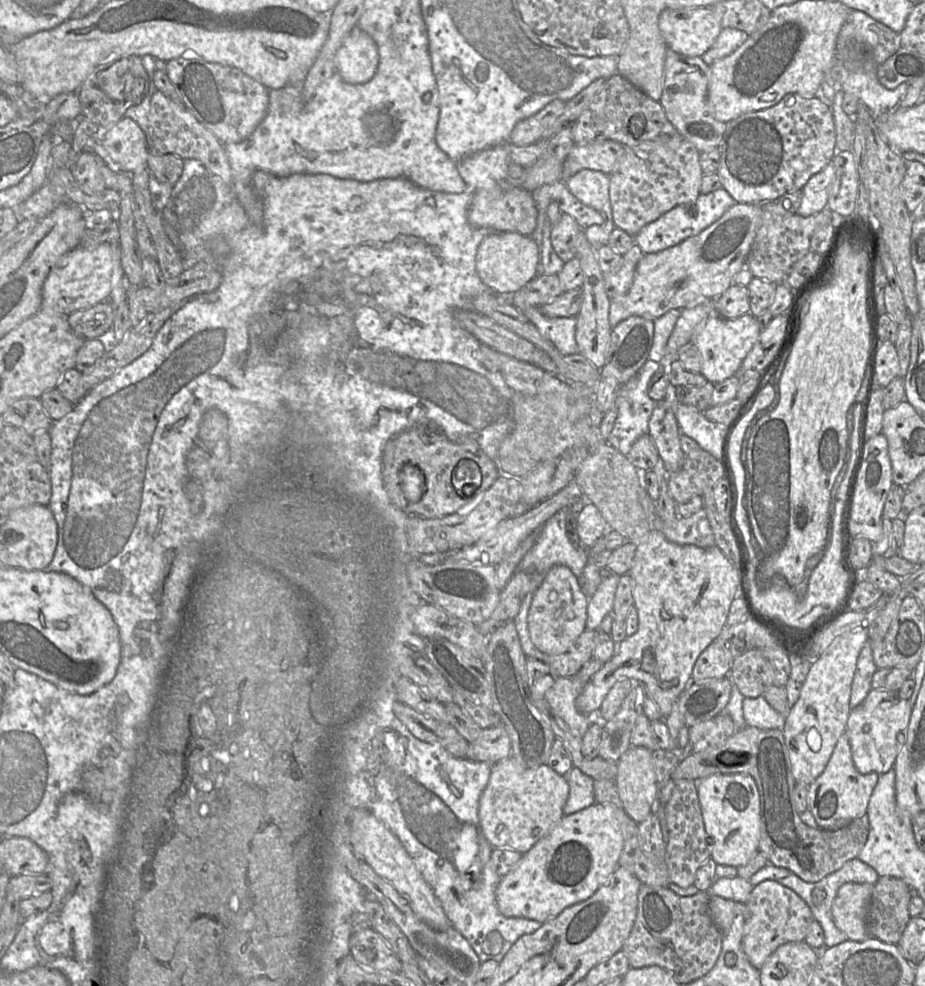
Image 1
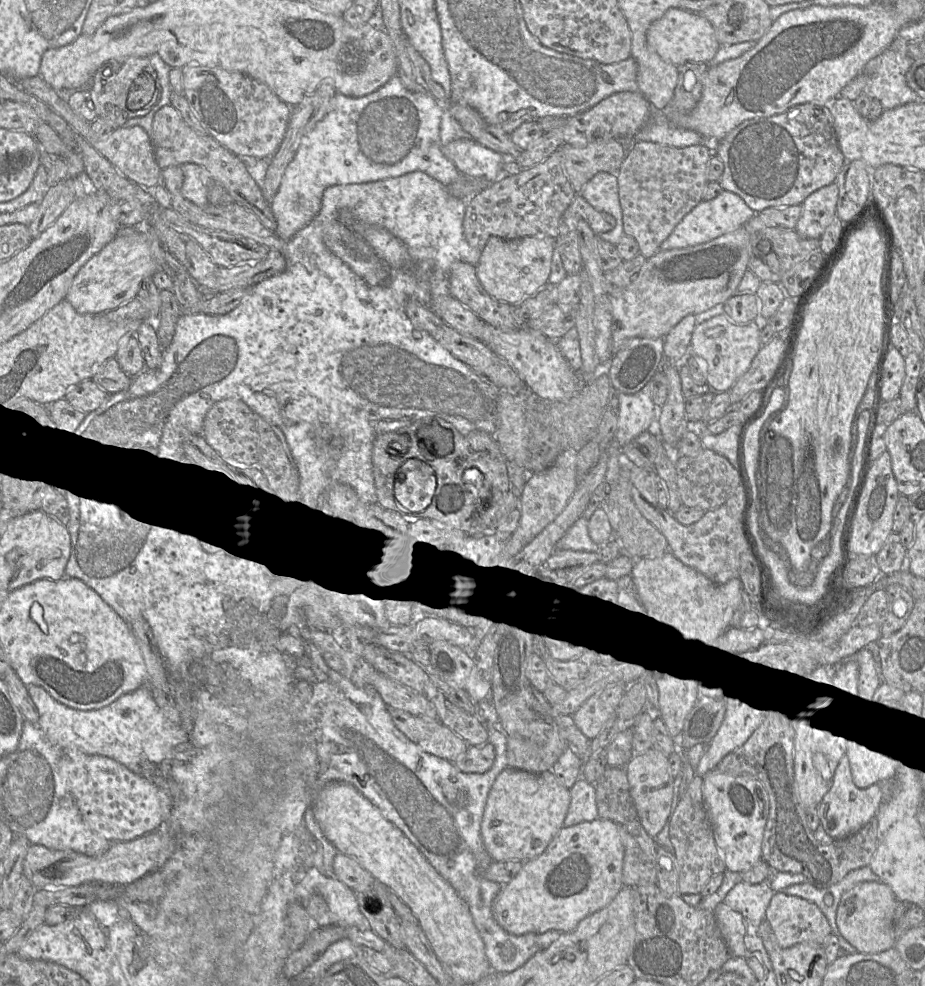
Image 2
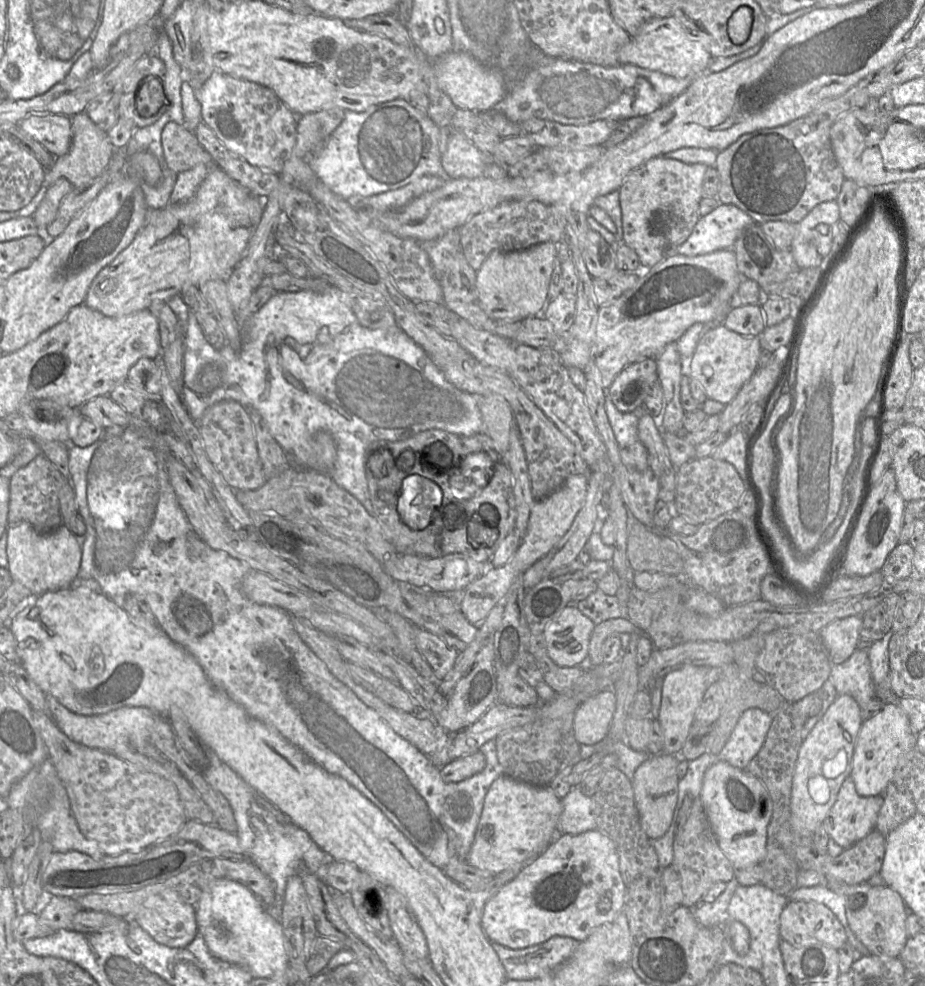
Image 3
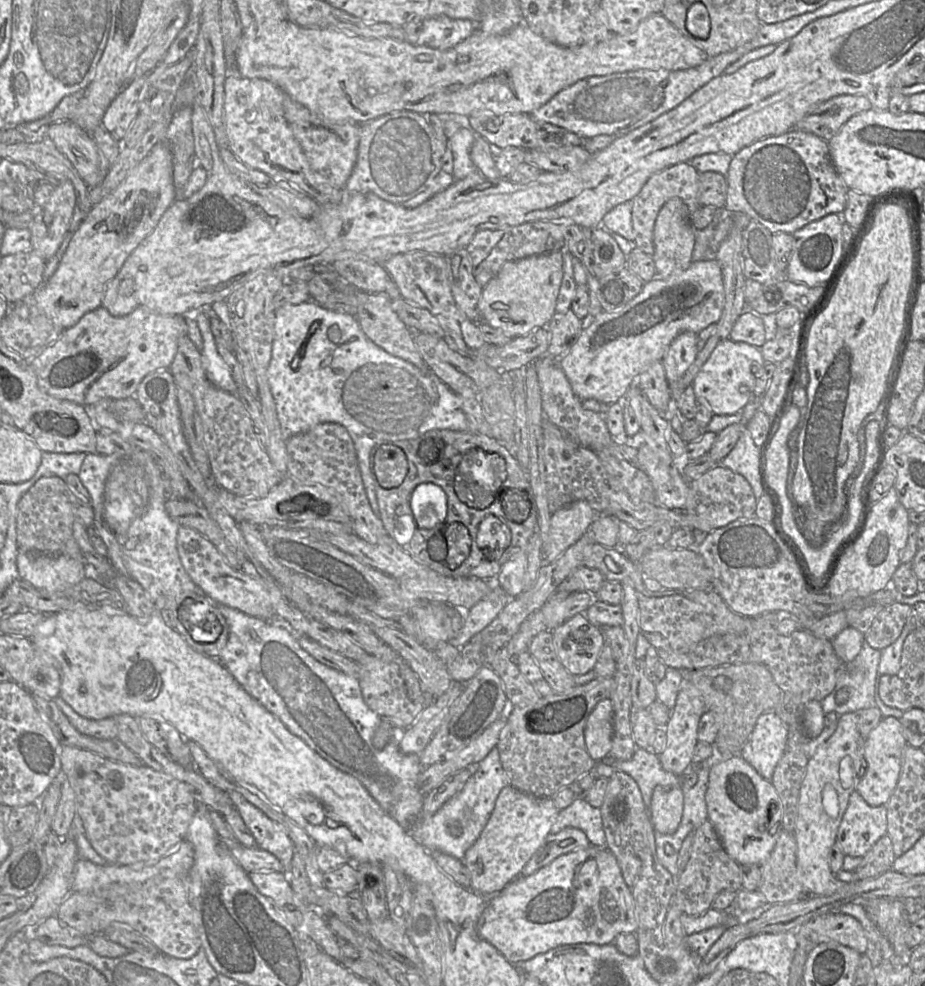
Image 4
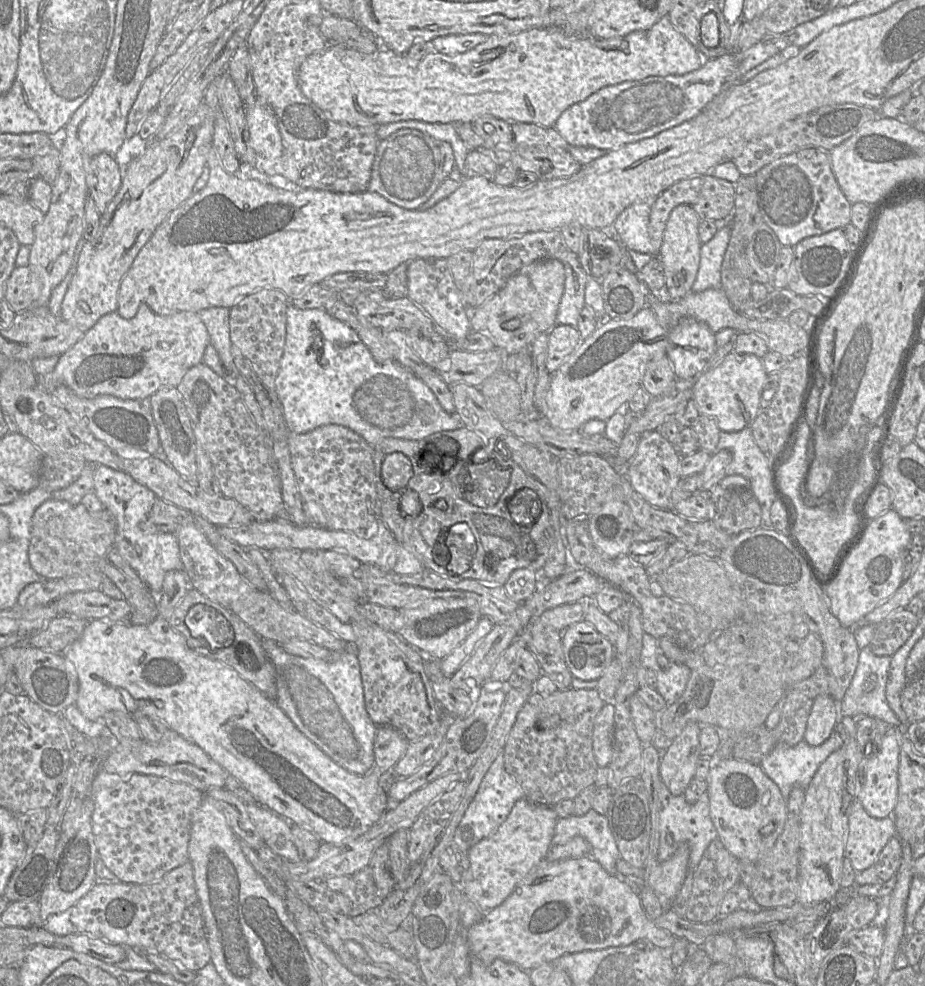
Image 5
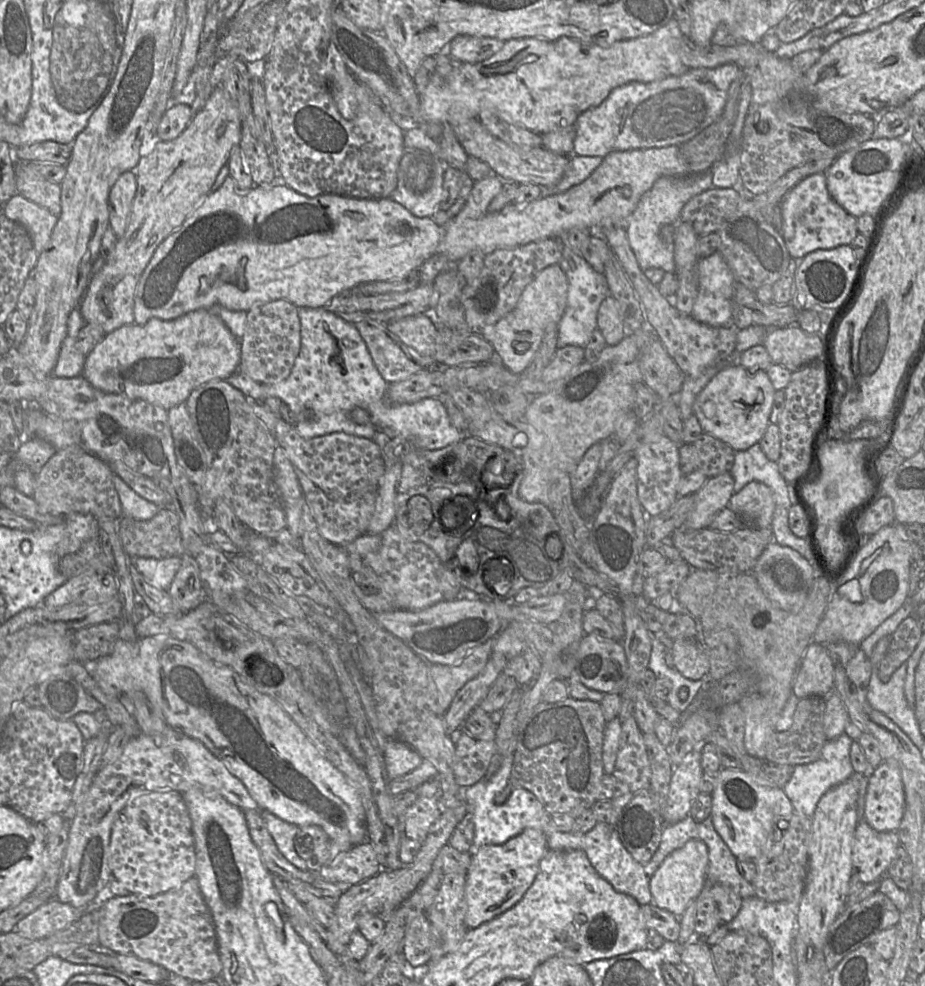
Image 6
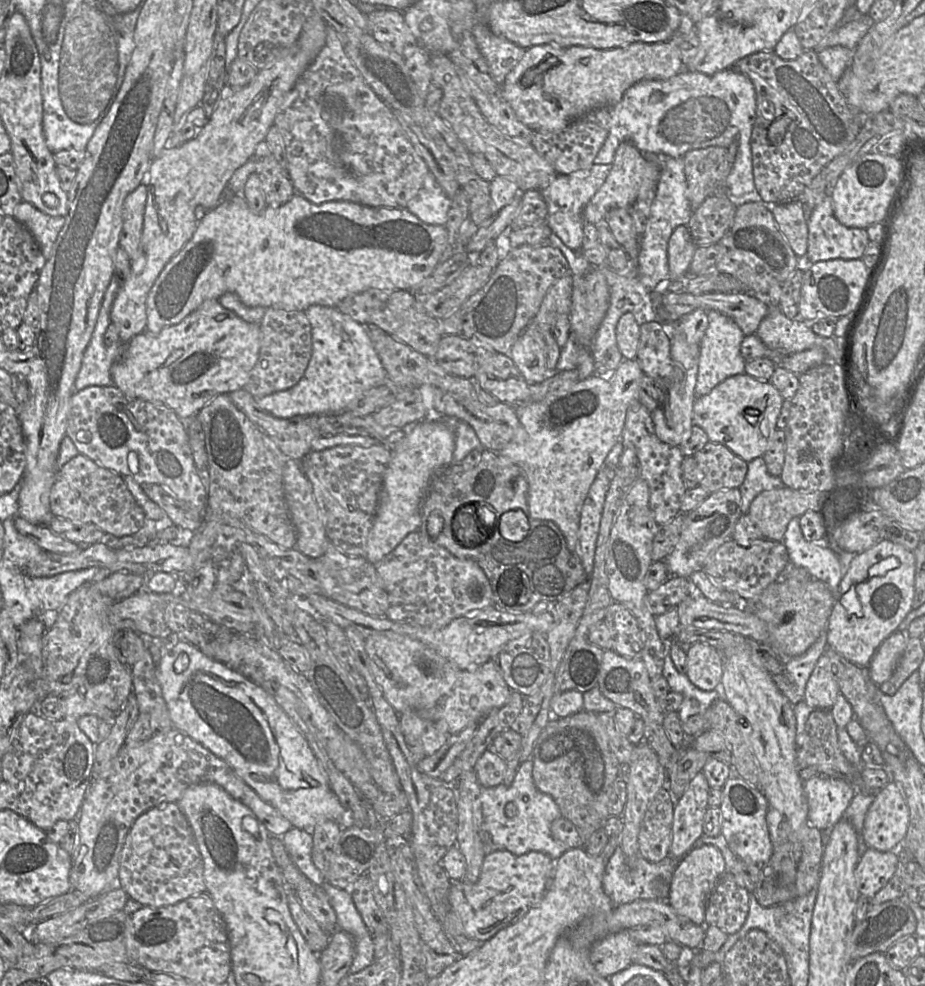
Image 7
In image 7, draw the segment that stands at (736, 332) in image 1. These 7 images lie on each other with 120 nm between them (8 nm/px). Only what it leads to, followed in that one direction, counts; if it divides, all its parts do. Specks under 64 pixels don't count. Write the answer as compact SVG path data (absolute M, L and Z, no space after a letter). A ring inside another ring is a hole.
M745 372L725 379L708 394L697 397L693 423L706 431L710 441L727 446L750 462L764 456L770 447L783 402L783 396L771 381L756 379Z

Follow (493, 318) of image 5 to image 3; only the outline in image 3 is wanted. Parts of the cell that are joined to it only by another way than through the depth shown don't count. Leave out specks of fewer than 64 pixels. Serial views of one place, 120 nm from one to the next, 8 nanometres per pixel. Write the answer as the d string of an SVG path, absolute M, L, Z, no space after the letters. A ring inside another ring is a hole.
M543 242L525 250L492 251L476 271L476 288L482 309L493 320L524 320L536 315L547 300L558 246Z

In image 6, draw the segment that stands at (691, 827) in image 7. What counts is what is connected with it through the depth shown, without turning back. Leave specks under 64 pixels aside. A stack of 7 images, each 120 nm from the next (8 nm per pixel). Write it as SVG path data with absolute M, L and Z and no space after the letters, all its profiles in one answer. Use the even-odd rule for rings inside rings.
M701 750L692 751L673 768L664 810L666 823L675 823L690 816L692 803L701 792L703 776L701 754Z

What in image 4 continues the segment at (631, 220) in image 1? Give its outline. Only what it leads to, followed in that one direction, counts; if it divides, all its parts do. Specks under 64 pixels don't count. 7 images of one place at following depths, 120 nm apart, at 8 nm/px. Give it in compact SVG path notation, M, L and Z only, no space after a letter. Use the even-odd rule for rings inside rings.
M679 163L677 165L674 165L668 169L665 169L655 175L653 175L643 186L643 188L641 189L641 191L635 196L635 198L631 201L632 204L632 226L633 226L633 231L634 231L634 244L636 245L635 248L639 248L641 249L645 254L654 257L654 253L655 253L655 245L654 245L654 226L655 226L655 222L657 219L657 216L661 210L661 208L664 206L664 204L666 204L670 199L673 198L679 198L681 199L688 207L690 214L691 214L691 222L692 222L692 215L694 214L694 212L696 212L702 205L699 202L699 181L700 181L700 173L694 168L692 167L689 163Z

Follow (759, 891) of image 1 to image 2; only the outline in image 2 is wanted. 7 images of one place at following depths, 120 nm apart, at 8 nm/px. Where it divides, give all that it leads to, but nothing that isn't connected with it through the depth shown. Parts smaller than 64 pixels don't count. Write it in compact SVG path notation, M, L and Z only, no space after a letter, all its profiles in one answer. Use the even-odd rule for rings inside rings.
M784 891L774 893L765 920L782 948L799 943L822 946L825 938L832 933L827 918L814 903L787 895Z

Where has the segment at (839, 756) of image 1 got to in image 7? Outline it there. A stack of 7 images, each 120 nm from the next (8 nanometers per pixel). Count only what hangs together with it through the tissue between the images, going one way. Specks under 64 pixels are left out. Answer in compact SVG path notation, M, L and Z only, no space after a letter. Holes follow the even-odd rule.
M865 847L855 869L860 895L870 899L889 882L896 871L898 851L881 852Z

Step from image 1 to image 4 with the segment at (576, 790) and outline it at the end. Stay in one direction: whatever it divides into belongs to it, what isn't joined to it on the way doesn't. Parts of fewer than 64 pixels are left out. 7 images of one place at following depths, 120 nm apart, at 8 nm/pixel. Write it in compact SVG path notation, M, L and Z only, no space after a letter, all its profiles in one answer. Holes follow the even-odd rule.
M575 799L568 807L559 810L550 832L556 834L565 828L583 831L594 847L606 847L600 809L594 808L584 799Z

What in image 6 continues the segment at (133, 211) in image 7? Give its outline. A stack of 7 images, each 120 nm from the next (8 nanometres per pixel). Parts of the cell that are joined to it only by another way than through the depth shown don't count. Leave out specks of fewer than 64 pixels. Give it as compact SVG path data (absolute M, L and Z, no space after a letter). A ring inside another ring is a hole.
M132 171L122 173L110 189L109 227L117 238L125 233L136 190L136 176Z

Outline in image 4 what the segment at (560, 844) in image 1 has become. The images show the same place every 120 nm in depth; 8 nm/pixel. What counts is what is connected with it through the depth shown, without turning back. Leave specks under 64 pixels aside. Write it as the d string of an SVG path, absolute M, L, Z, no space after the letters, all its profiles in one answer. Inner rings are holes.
M594 846L561 855L554 859L550 864L540 868L535 873L516 878L487 904L477 922L477 932L479 936L493 945L500 954L502 954L510 963L516 966L538 954L545 953L560 945L578 943L599 945L611 944L619 934L635 933L637 927L638 922L635 914L635 903L631 888L625 883L615 856L606 847Z

